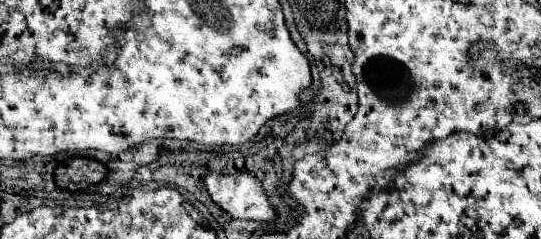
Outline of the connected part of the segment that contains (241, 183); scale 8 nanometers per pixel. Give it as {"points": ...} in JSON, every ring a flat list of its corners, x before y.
{"points":[[209,173,205,177,205,187,211,199,231,217,253,221,275,219,275,211,269,205,269,199,263,195,259,179,249,173,241,175]]}

